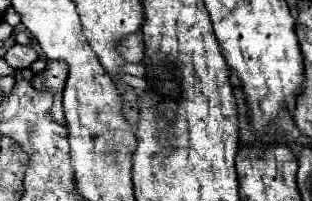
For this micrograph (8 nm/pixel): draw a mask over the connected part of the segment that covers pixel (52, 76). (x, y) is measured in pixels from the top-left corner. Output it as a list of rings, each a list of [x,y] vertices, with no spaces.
[[[48,61],[48,67],[34,75],[32,85],[42,91],[50,91],[54,95],[52,115],[58,119],[58,123],[64,123],[64,111],[62,111],[62,91],[68,77],[68,65],[64,61]]]

